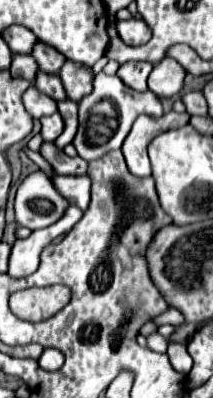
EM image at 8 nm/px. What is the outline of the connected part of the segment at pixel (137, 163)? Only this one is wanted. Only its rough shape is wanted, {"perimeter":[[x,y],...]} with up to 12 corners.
{"perimeter":[[190,113],[138,117],[122,145],[130,173],[150,177],[150,141],[190,123]]}

